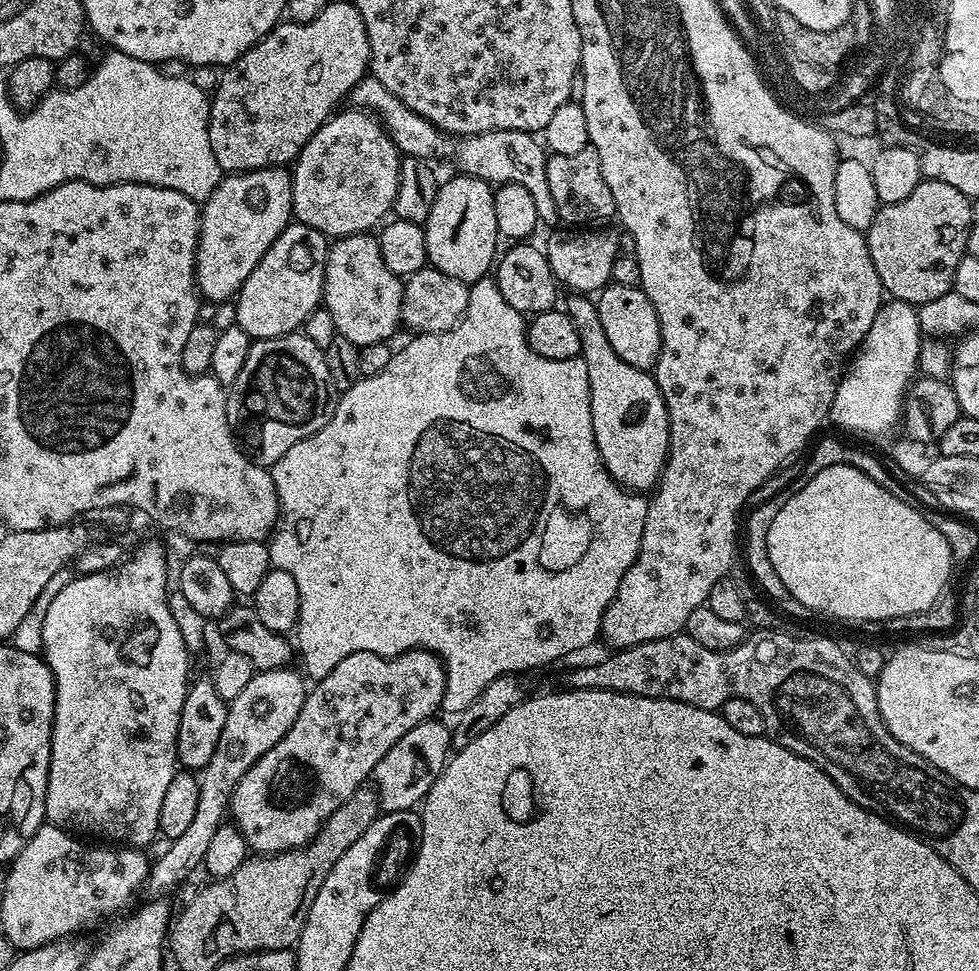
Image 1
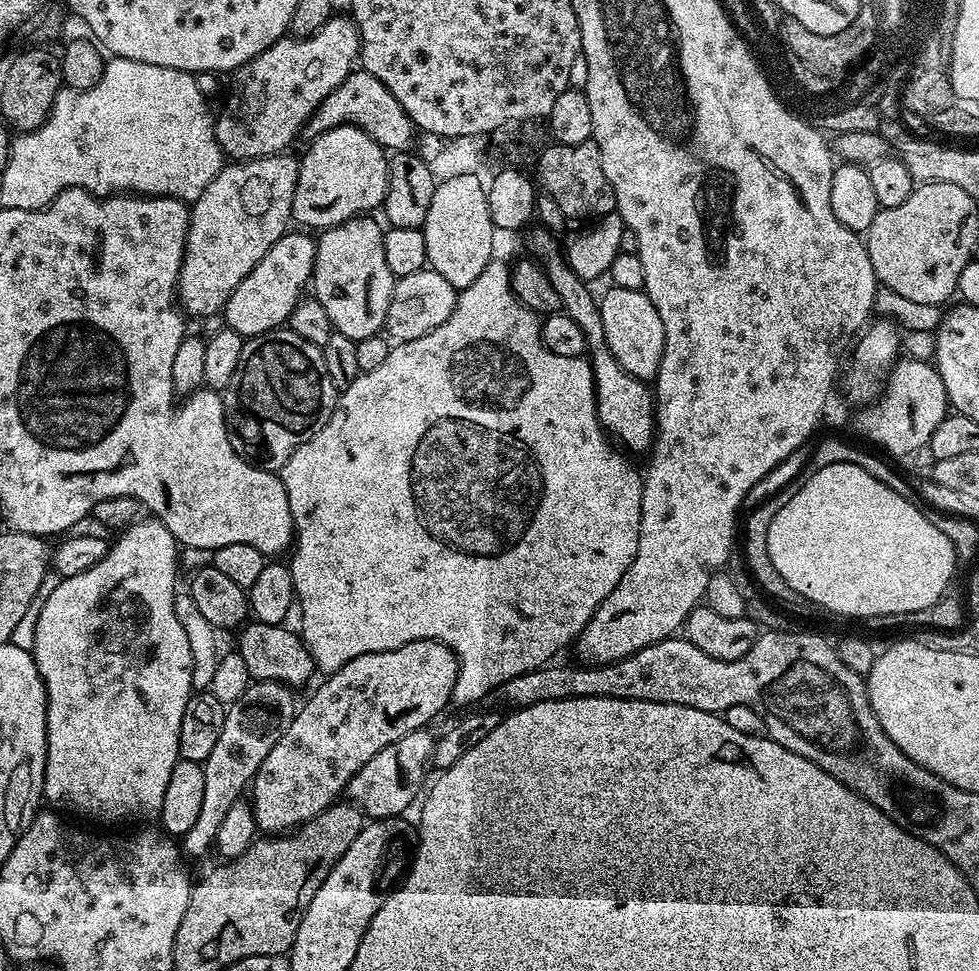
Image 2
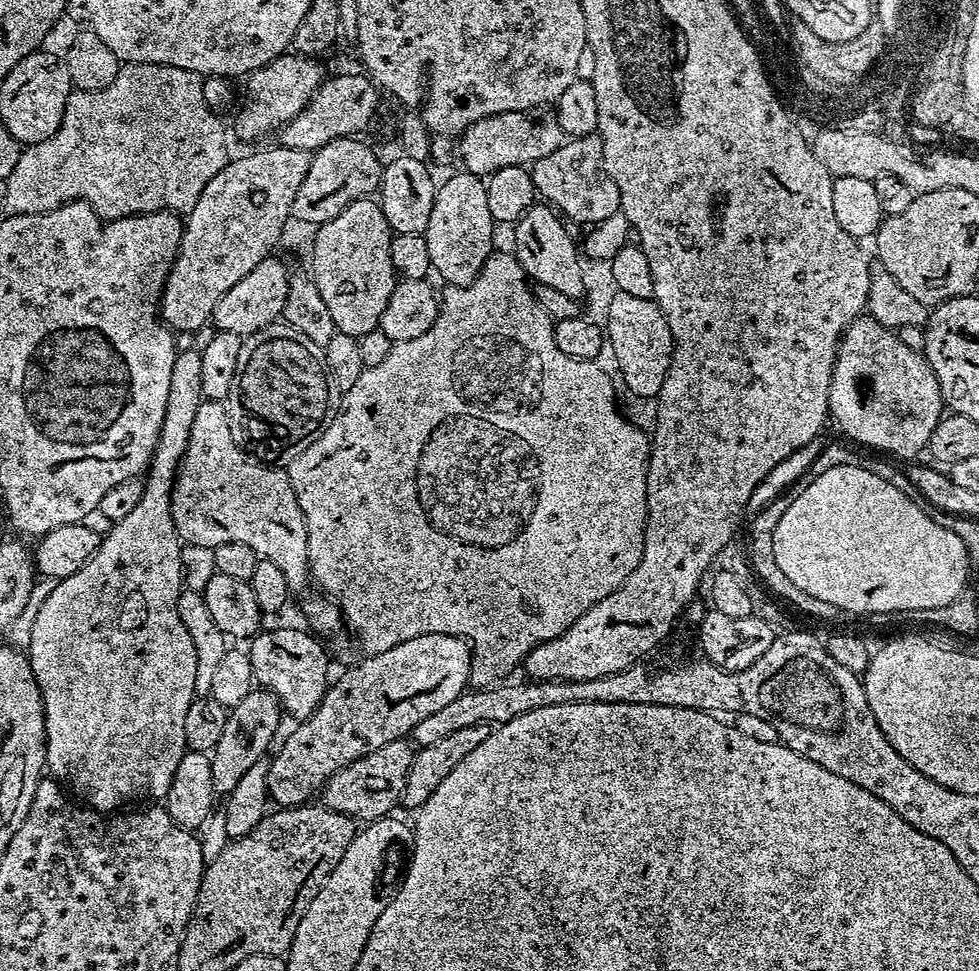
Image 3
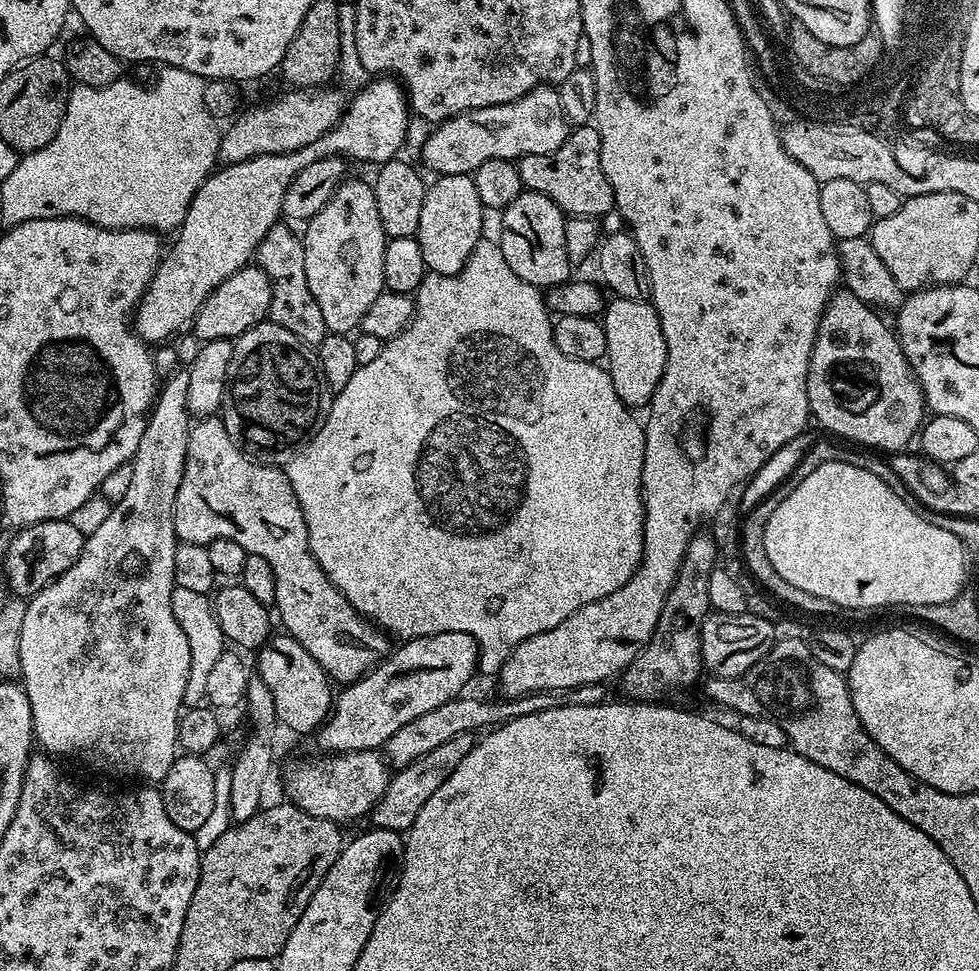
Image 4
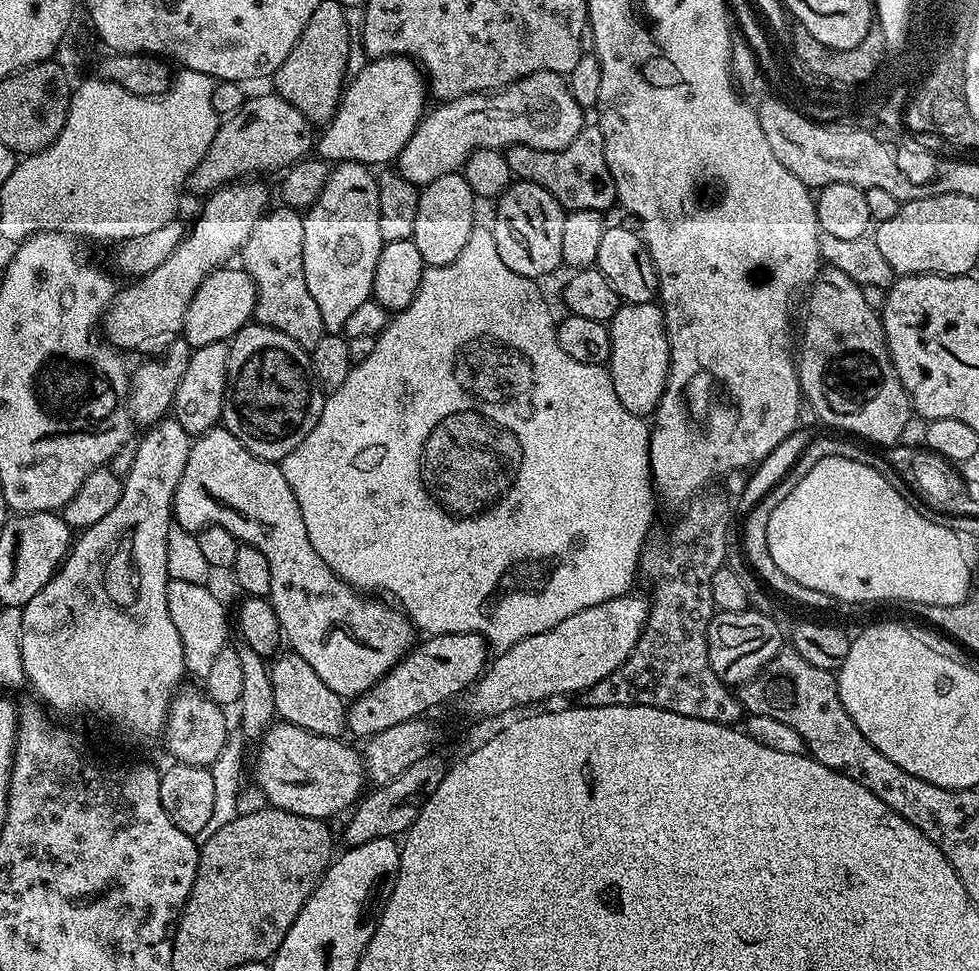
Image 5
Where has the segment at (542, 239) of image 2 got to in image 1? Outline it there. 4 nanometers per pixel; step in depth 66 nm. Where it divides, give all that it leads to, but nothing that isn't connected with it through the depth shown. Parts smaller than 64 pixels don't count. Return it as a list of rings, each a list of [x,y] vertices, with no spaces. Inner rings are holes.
[[[587,295],[567,298],[566,311],[578,330],[579,359],[590,386],[590,418],[600,460],[621,488],[637,494],[651,493],[668,460],[668,411],[662,390],[651,371],[630,366],[614,354],[595,303]]]

